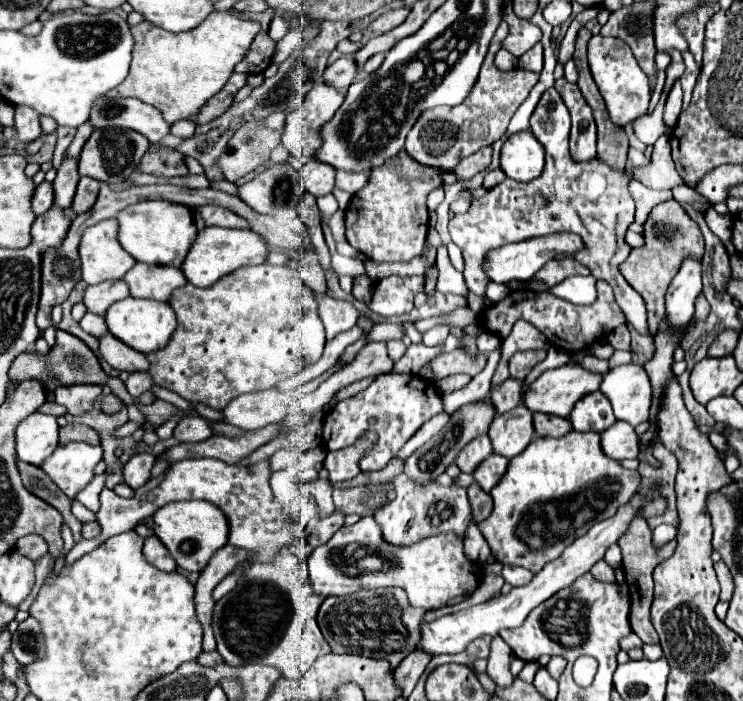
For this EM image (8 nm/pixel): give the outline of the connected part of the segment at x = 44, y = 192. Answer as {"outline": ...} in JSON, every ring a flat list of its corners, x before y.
{"outline":[[43,182,37,186,35,190,35,198,33,198,33,212,35,216,41,216,43,212,47,212,53,206,53,184,51,182]]}

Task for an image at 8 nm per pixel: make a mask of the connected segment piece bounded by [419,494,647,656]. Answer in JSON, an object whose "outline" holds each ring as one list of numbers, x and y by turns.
{"outline":[[637,494,633,498,633,504,629,504,629,508,621,508,621,512,617,512,613,518,595,524,587,532,587,536,583,536,581,540,575,540,569,548,565,548,565,552,557,560,545,564,545,568,541,572,537,572,529,584,513,588,505,596,493,598,489,602,471,606,467,610,461,610,461,612,455,612,455,614,449,614,449,616,443,616,443,618,439,618,435,622,423,624,421,626,421,642,419,644,425,644,425,652,429,652,431,656,437,656,437,654,457,654,457,652,463,652,465,646,469,642,473,642,475,638,479,638,479,636,485,636,485,634,497,636,503,628,517,628,517,626,521,626,535,606,539,606,541,602,545,602,547,598,557,594,559,590,571,586,579,576,589,572,591,566,603,558,603,554,609,548,609,544,619,540,619,536,625,532,625,528,637,516,637,510,639,510,639,506,645,500,647,498,643,494]]}

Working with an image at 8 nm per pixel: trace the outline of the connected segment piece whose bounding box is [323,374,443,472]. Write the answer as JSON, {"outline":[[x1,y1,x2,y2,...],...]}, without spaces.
{"outline":[[381,374,367,390,353,398,341,400,331,412,325,414,323,442,327,450,343,450,353,446,365,432,375,432,379,442,375,442,375,446,359,460,359,468,363,472,375,472,385,468,395,452,421,428,421,424,439,412,443,412,441,396,431,382,425,382,415,374]]}

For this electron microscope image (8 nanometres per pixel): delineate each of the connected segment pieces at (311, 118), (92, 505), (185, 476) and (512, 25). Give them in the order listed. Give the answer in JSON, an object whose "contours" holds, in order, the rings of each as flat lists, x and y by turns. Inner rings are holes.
{"contours":[[[315,84,311,88,311,92,305,96,303,104,291,112,287,116,287,122,285,122,285,128,283,128,283,134,281,134,281,144,295,156,295,158,301,158,301,160,309,160,319,148,321,148,321,130,323,130,323,124,327,124,337,108,343,104,345,96,339,94,335,88,329,88,327,84]],[[107,471,102,475,97,475,83,490,79,490,77,494,75,494,75,498,73,500,77,500,77,502,81,502,83,506,87,506,89,510,97,510,99,508,99,492,103,490,103,484,105,484,105,476,107,476]],[[209,458,181,460,177,464,171,464,161,476,151,478,147,484,143,484,135,492,135,496,129,500,105,488,101,492,101,508,95,512,97,522,103,522,99,538,77,542,71,548,71,552,67,554,65,562,73,564,83,554,103,544,109,536,117,536,121,532,133,530,137,522,153,516,161,506,169,502,207,500,211,504,217,504,217,508,225,512,227,522,229,522,229,544,255,552,255,556,249,562,239,566,231,576,227,576,221,584,217,584,217,588,213,590,213,598,221,600,227,592,233,590,233,584,237,584,237,572,241,572,241,568,257,560,261,562,271,560,279,550,293,544,293,524,298,525,294,530,298,542,303,542,305,539,305,528,308,522,317,517,319,513,315,500,310,501,310,507,304,507,305,504,297,483,298,480,293,479,293,474,287,469,275,473,269,472,267,460,251,464,251,466,229,466,229,464,223,464,221,460,209,460],[277,503,284,509,277,510]],[[505,4,503,8,503,20,509,24,509,34,501,42,505,50,509,50,513,56,523,56,529,48,533,48,541,40,541,30,539,26,531,24,529,20,517,18,515,12,511,10,511,4]]]}

